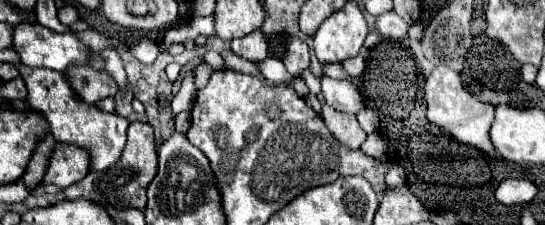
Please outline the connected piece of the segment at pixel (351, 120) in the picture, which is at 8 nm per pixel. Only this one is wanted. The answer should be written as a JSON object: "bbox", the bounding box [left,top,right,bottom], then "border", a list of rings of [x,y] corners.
{"bbox":[317,93,367,149],"border":[[[319,93],[317,97],[321,103],[323,103],[321,117],[325,119],[325,125],[327,125],[329,131],[337,137],[337,141],[341,141],[343,145],[347,145],[349,149],[359,149],[359,147],[363,145],[367,133],[359,127],[357,117],[355,117],[355,115],[349,115],[349,113],[333,111],[333,109],[327,105],[322,93]]]}

